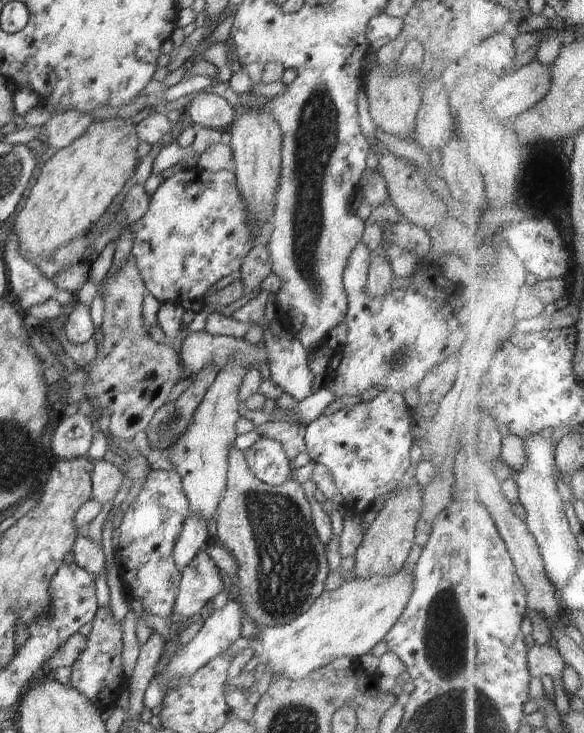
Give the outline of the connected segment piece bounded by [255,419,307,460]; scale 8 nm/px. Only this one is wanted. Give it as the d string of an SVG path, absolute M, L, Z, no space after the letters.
M269 420L255 427L262 438L271 438L279 442L287 456L293 460L300 452L306 452L305 425L300 422Z

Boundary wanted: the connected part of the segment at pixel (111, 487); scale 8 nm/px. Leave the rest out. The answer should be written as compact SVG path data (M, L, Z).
M106 460L93 461L91 472L92 496L101 504L113 502L114 497L120 492L124 475L112 462Z

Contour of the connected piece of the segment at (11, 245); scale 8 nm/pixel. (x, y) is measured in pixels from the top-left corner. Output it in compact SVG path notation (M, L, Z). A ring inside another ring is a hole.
M14 232L8 234L8 244L4 246L4 259L8 269L7 281L12 292L18 297L18 306L26 314L32 306L40 304L40 298L46 298L48 290L56 290L54 282L42 276L37 265L25 261L18 248L18 238Z

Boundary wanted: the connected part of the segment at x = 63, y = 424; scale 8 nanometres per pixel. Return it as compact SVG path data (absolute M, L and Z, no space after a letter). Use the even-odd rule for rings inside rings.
M82 411L64 416L52 436L52 452L62 459L87 457L96 431L92 425Z

